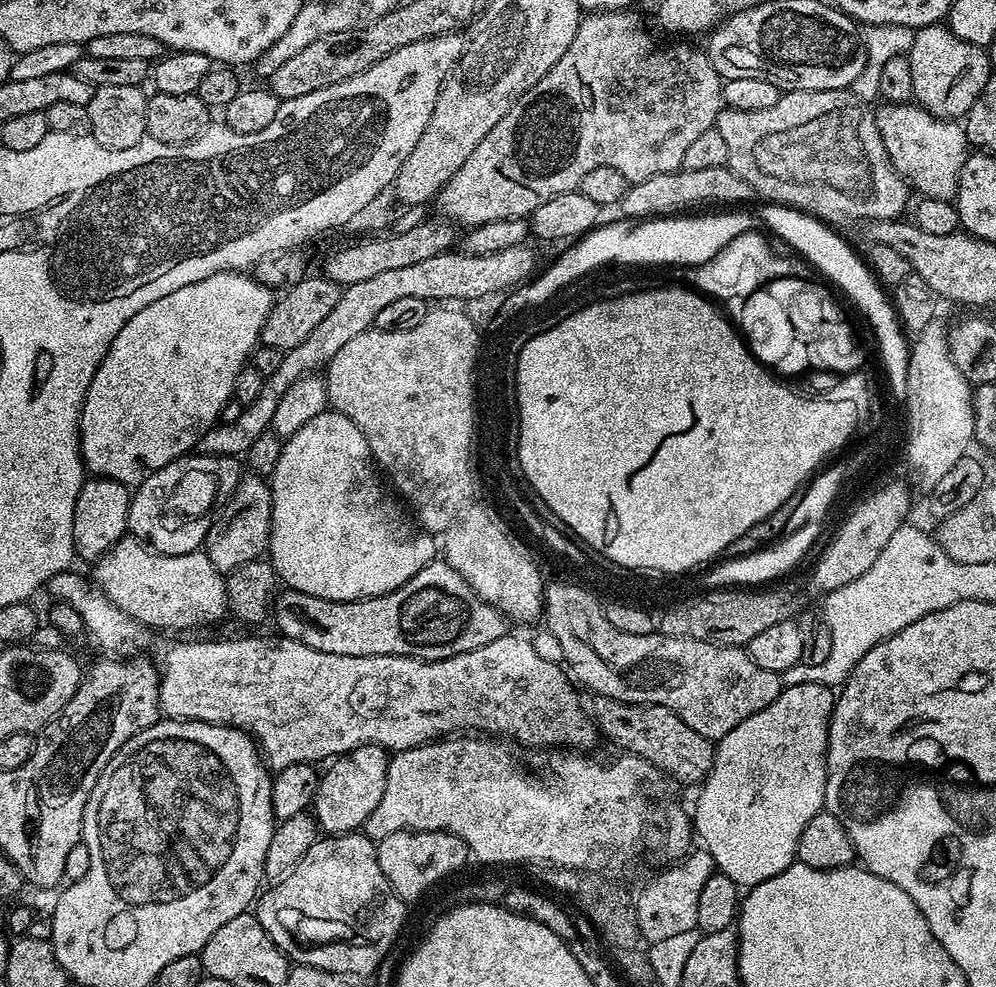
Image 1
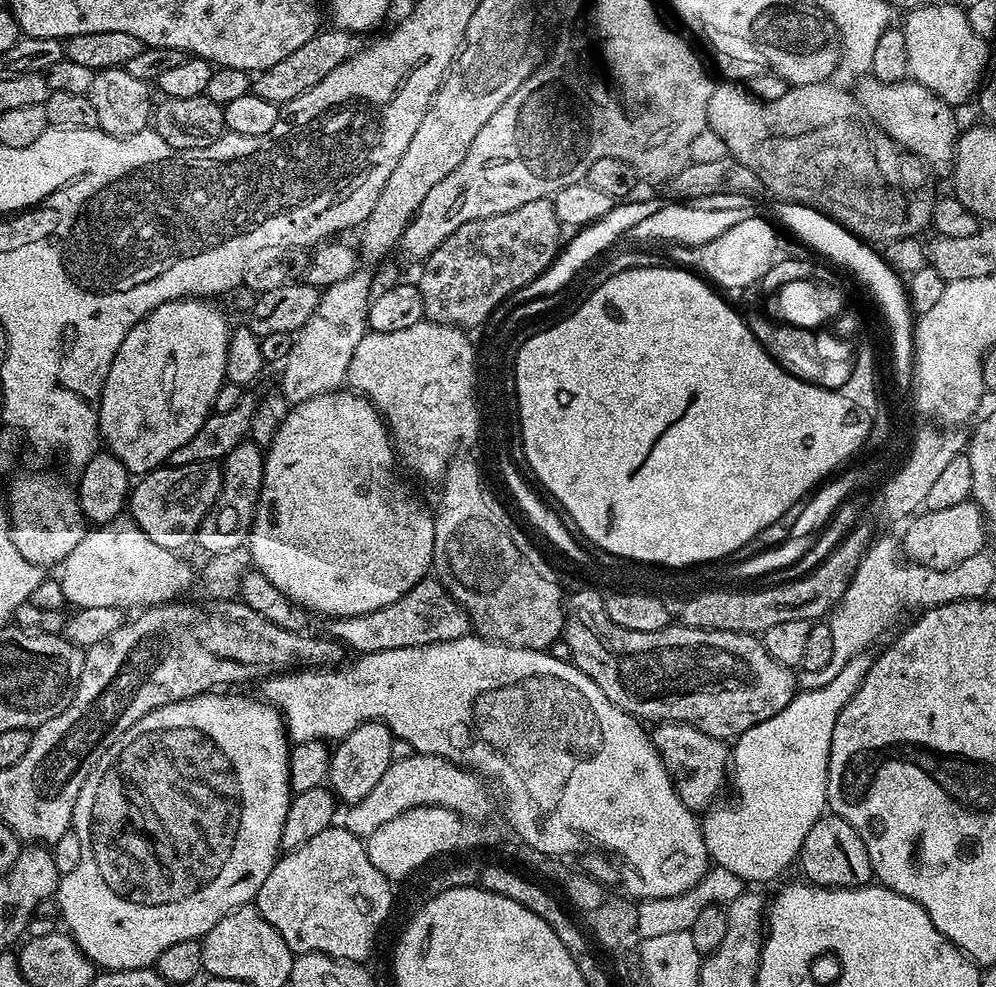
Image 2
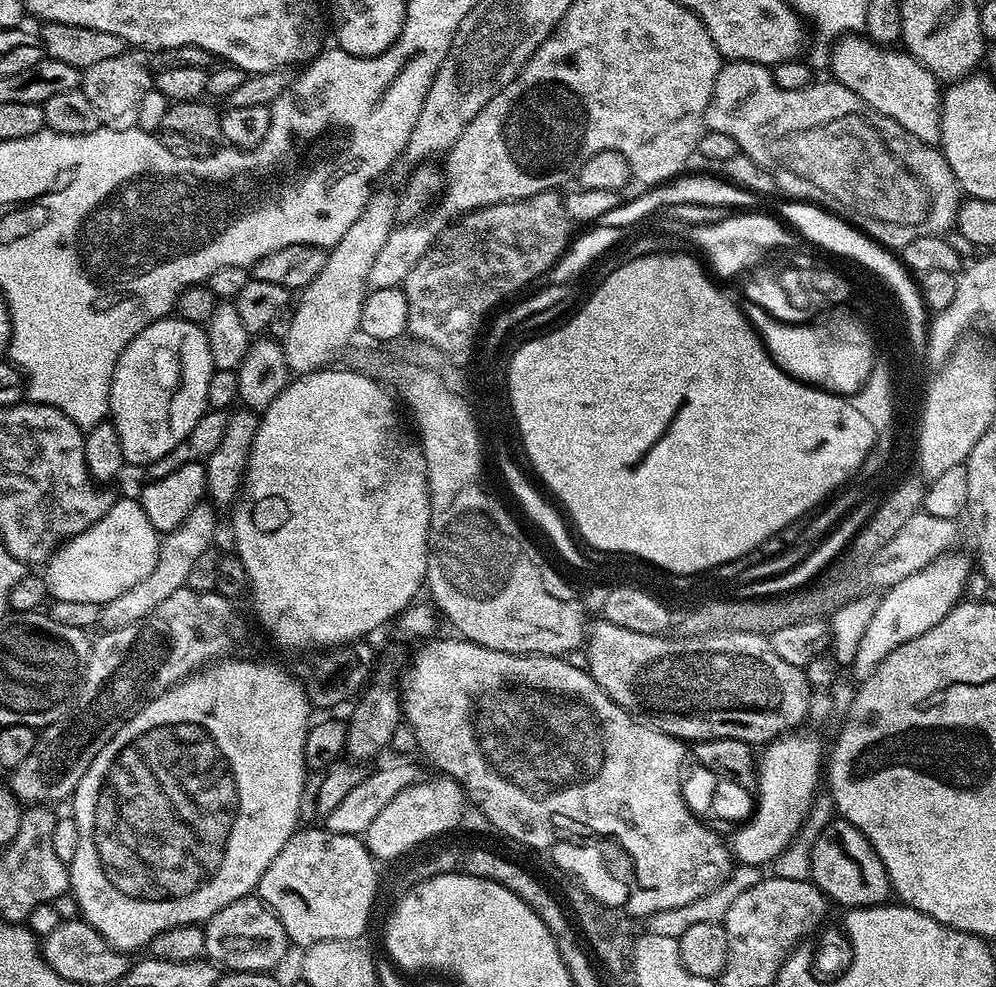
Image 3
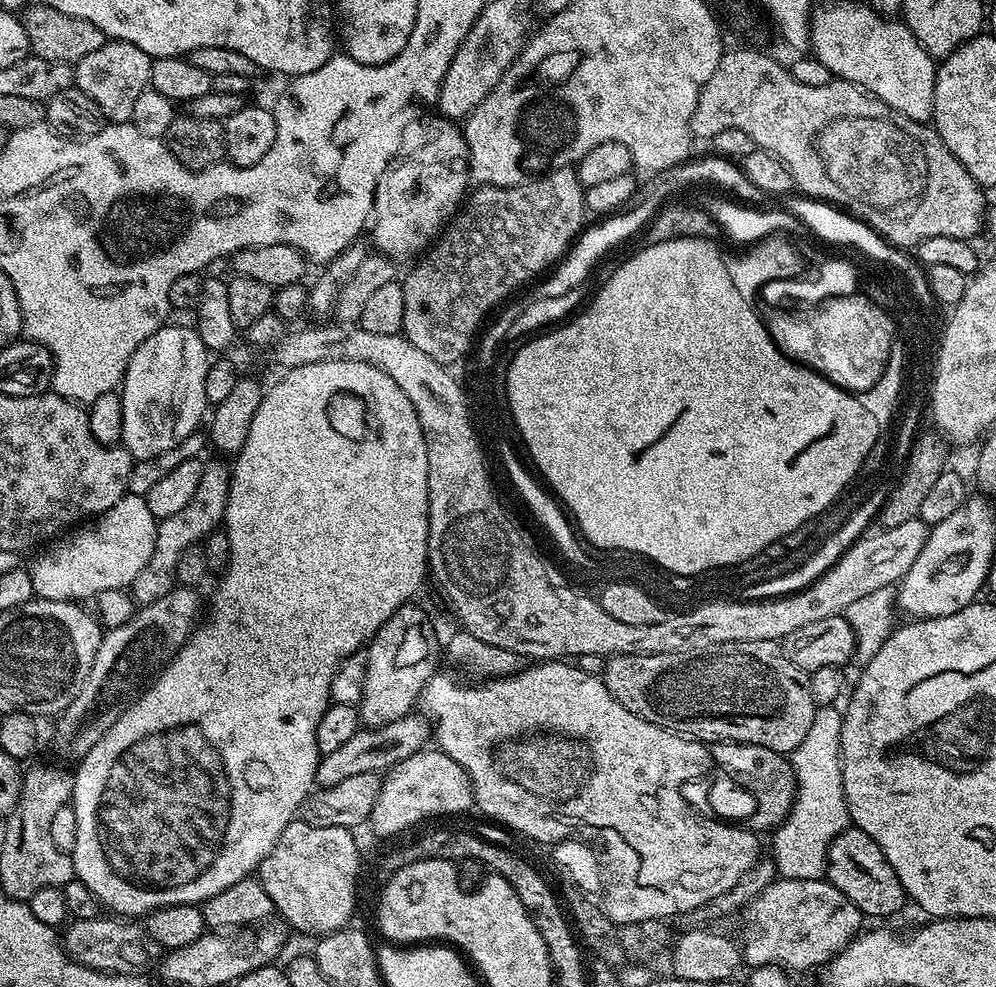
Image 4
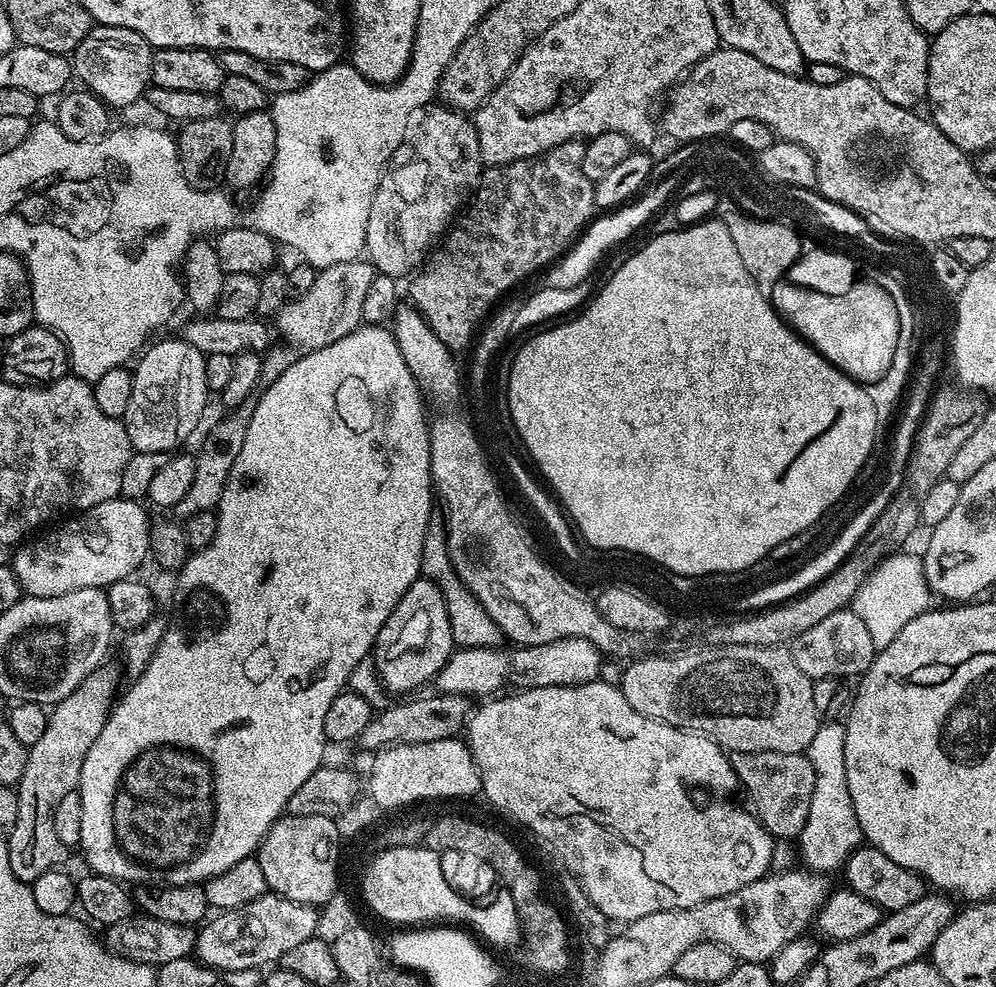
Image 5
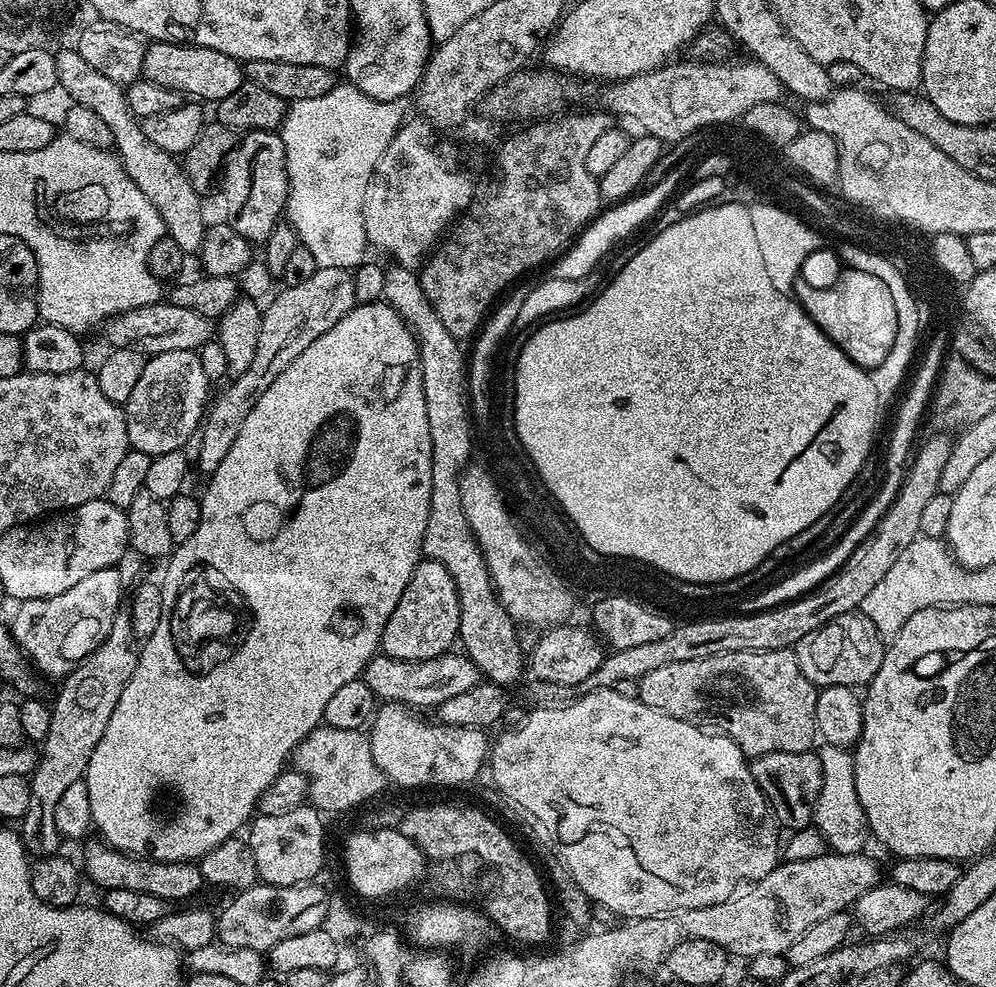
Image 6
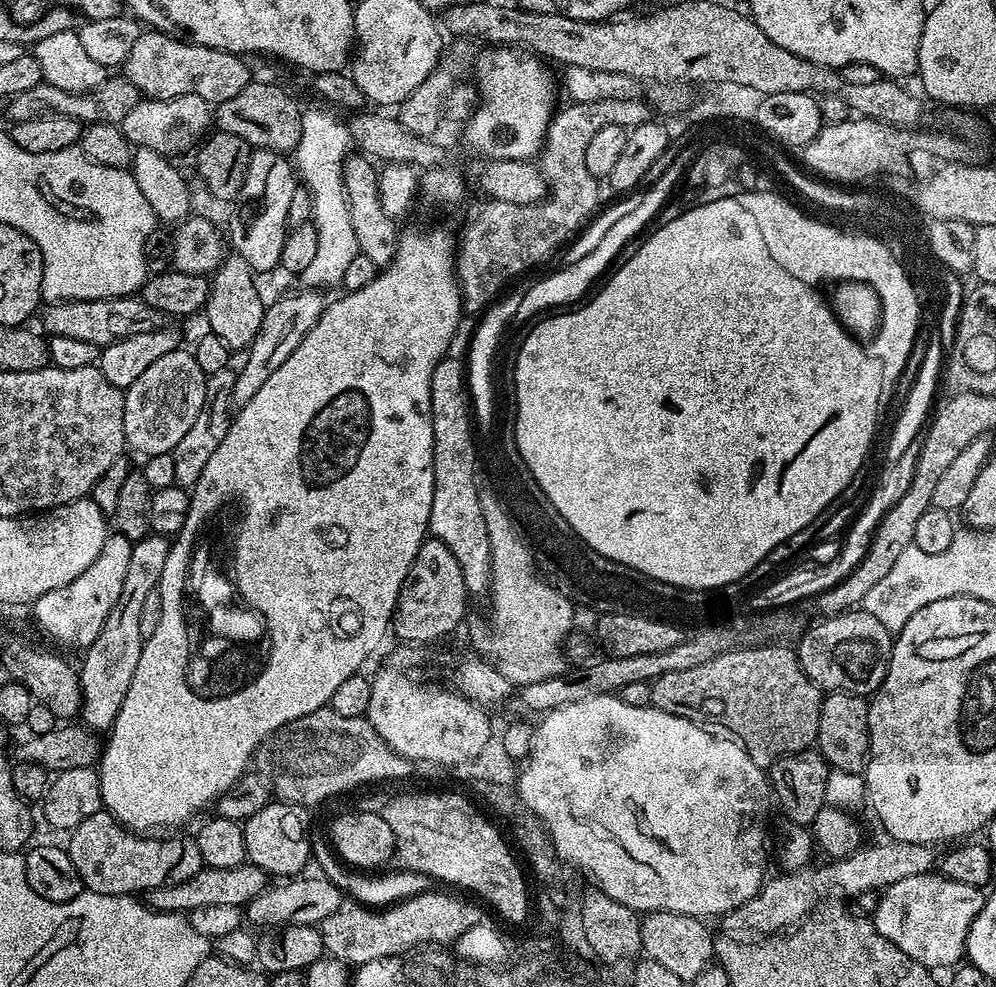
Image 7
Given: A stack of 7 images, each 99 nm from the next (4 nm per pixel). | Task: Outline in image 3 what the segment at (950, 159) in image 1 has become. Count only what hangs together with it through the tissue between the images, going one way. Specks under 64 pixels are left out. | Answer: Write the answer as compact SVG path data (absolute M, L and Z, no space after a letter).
M845 34L832 48L832 72L835 83L854 90L878 114L894 118L902 130L910 130L914 138L933 146L940 143L940 102L942 84L926 66L922 66L907 50L875 44L864 34Z

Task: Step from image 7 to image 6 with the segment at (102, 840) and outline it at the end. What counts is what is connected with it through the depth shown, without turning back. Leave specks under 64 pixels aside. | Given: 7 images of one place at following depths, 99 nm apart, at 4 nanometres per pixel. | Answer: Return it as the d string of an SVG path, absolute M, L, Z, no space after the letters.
M95 842L84 852L84 864L82 860L82 868L94 883L100 887L100 890L138 890L145 894L154 894L158 898L168 900L171 902L178 902L178 900L186 900L188 902L192 895L195 894L199 888L205 887L204 879L200 873L199 867L195 863L185 862L182 864L158 864L151 860L137 858L135 856L127 856L125 852L119 852L111 848L109 844L103 842Z

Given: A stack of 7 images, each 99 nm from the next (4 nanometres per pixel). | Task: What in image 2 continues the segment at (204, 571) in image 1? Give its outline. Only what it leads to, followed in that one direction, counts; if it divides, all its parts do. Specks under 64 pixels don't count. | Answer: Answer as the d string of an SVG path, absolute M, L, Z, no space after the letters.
M117 518L85 531L82 542L59 565L58 579L65 601L73 609L110 606L143 610L179 601L183 597L180 595L194 584L194 568L192 572L180 556L183 555L146 538L131 518Z

